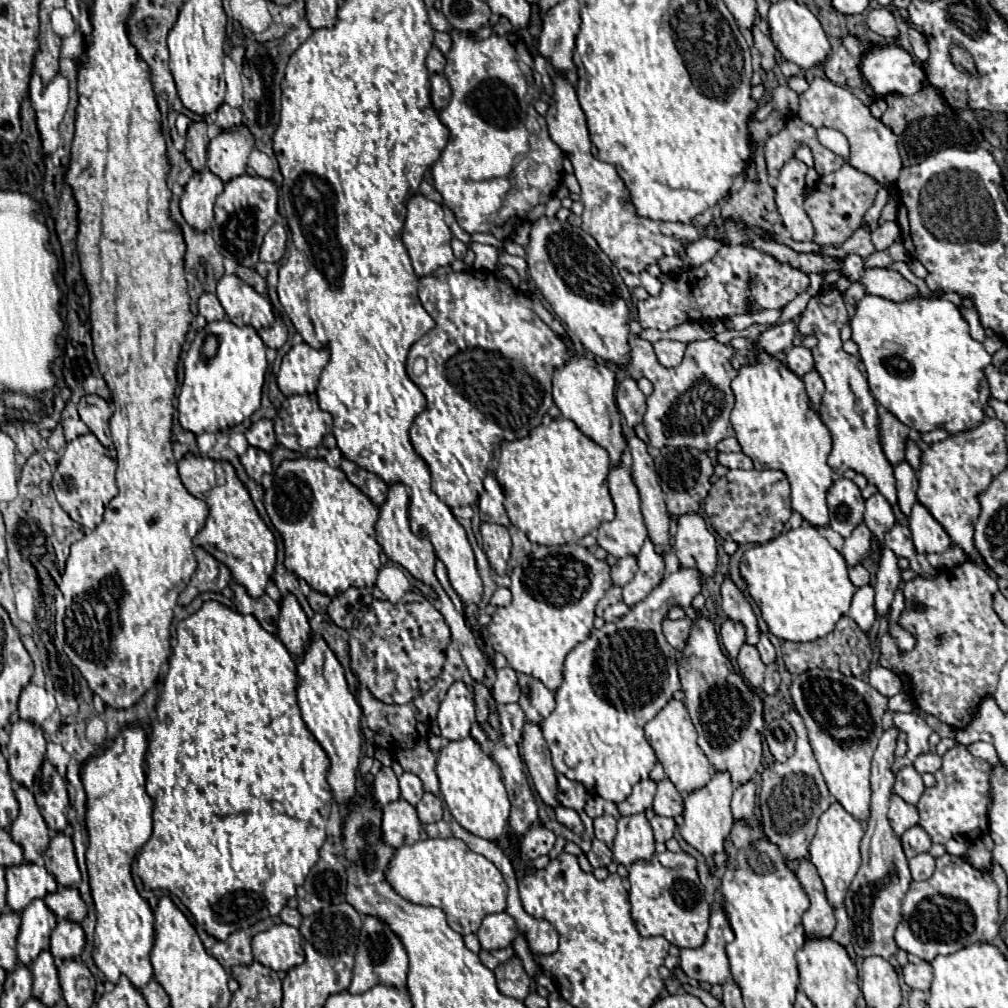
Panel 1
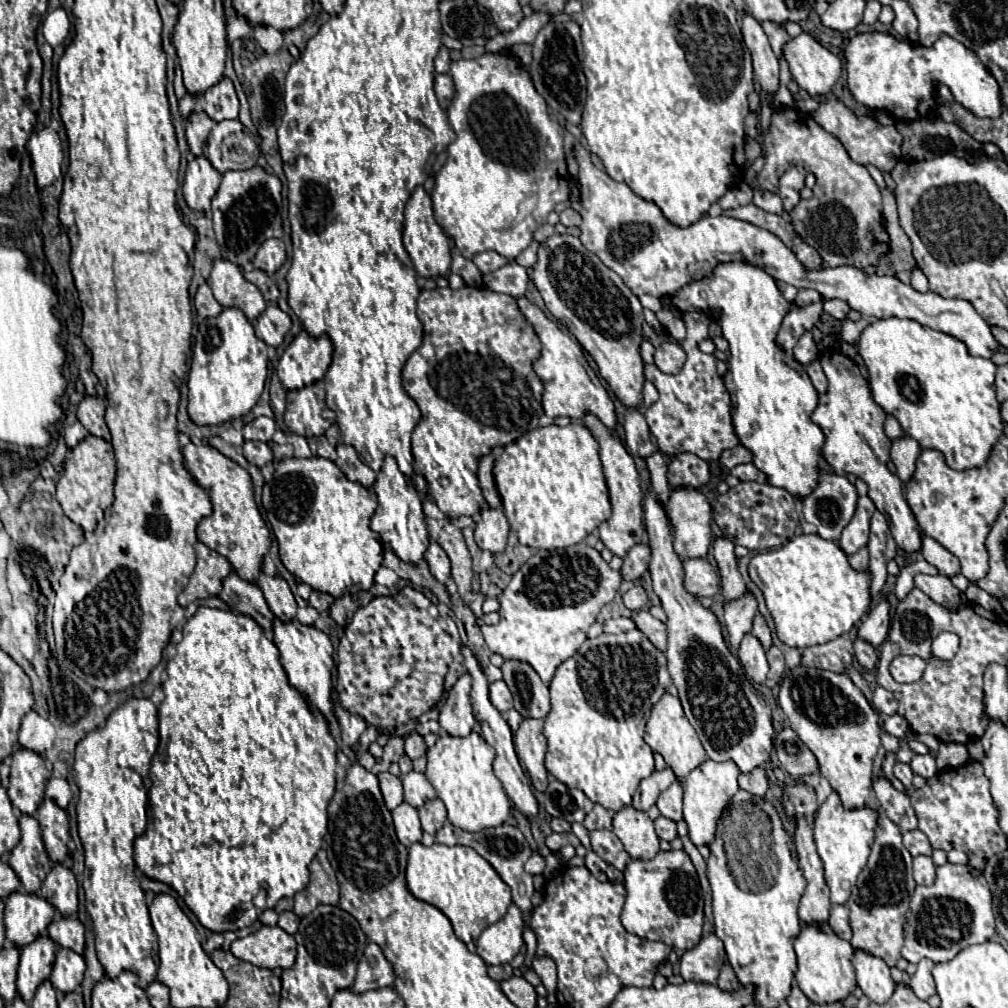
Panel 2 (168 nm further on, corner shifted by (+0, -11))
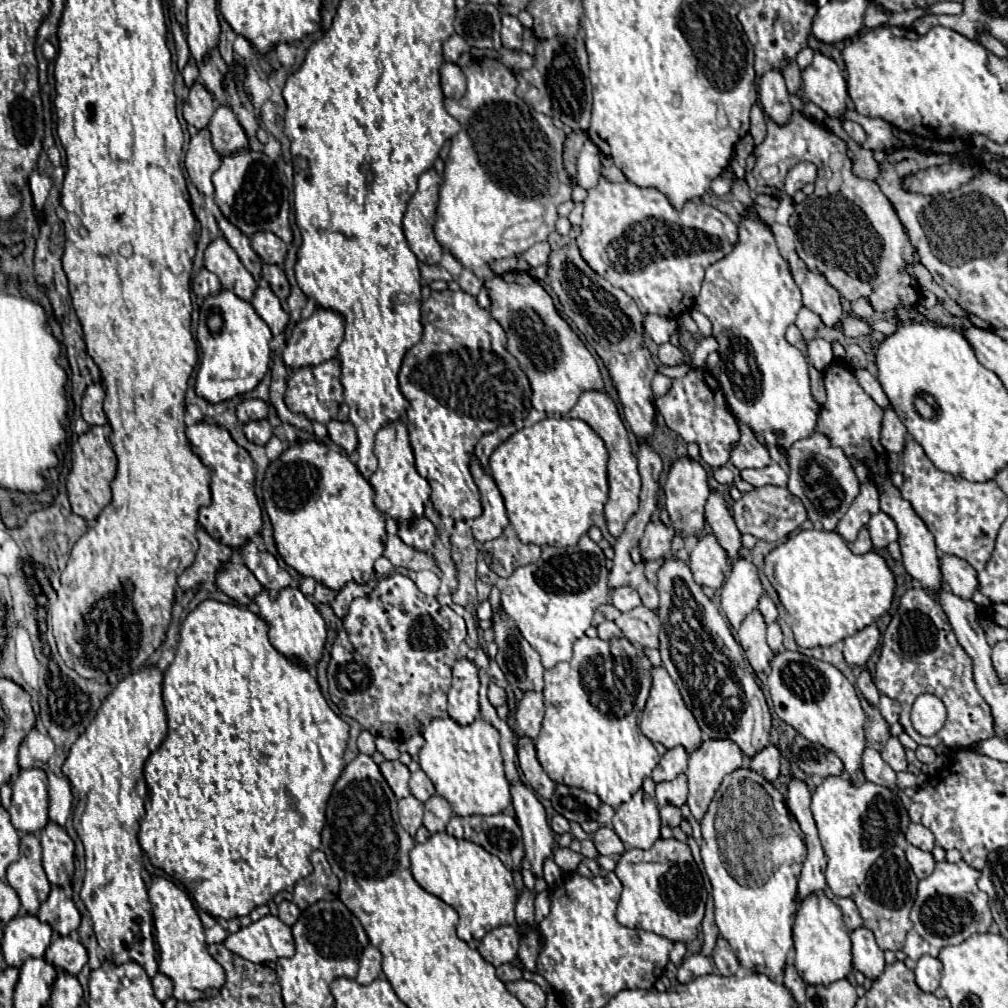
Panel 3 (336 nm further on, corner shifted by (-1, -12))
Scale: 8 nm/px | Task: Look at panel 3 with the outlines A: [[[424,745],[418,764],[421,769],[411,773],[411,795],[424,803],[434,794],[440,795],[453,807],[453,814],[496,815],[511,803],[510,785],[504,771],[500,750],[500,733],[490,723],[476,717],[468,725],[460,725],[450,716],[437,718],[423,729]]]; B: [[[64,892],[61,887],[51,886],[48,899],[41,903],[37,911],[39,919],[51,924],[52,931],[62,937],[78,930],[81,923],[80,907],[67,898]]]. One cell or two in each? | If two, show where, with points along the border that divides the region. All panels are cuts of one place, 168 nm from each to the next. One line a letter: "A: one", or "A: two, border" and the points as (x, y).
A: two, border (421, 767), (421, 770), (431, 781), (436, 793)
B: one

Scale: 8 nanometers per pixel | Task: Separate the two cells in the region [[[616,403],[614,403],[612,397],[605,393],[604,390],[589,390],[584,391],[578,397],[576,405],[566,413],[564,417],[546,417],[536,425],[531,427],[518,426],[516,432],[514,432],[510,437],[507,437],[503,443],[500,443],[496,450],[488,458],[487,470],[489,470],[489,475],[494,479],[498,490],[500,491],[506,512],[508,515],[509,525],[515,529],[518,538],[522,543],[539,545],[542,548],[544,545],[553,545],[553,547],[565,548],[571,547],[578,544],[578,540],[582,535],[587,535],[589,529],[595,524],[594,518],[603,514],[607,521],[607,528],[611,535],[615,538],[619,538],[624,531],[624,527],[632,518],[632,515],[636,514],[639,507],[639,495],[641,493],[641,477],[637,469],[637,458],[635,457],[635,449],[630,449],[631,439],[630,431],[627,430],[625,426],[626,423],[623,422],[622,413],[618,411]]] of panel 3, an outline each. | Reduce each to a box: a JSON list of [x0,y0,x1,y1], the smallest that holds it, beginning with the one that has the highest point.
[[564,390,641,538],[487,417,608,548]]

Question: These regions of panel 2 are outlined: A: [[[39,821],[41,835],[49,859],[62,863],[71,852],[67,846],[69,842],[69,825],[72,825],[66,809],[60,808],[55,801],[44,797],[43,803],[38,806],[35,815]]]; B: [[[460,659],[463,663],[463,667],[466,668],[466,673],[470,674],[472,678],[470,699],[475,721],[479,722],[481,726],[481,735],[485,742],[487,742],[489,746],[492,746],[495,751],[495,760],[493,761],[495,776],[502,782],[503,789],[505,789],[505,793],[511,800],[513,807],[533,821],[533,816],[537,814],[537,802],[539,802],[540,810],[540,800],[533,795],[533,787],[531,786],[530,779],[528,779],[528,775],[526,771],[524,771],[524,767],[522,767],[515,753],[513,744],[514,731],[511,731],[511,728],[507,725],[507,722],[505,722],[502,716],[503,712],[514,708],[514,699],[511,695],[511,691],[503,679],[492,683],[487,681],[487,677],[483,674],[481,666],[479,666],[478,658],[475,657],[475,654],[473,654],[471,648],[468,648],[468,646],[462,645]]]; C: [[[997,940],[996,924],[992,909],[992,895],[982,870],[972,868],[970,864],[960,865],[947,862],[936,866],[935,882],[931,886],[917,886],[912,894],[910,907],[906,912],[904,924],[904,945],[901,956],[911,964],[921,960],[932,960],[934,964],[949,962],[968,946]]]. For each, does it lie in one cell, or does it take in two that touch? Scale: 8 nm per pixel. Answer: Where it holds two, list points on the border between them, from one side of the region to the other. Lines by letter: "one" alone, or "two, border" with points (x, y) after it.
A: one
B: two, border (490, 683), (488, 685), (490, 702), (502, 712)
C: one

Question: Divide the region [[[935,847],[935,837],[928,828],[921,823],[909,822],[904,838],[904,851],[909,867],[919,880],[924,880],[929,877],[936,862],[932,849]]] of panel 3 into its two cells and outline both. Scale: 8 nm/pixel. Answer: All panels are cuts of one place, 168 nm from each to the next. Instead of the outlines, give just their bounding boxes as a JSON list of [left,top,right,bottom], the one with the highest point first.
[[904,822,935,852],[904,843,937,880]]

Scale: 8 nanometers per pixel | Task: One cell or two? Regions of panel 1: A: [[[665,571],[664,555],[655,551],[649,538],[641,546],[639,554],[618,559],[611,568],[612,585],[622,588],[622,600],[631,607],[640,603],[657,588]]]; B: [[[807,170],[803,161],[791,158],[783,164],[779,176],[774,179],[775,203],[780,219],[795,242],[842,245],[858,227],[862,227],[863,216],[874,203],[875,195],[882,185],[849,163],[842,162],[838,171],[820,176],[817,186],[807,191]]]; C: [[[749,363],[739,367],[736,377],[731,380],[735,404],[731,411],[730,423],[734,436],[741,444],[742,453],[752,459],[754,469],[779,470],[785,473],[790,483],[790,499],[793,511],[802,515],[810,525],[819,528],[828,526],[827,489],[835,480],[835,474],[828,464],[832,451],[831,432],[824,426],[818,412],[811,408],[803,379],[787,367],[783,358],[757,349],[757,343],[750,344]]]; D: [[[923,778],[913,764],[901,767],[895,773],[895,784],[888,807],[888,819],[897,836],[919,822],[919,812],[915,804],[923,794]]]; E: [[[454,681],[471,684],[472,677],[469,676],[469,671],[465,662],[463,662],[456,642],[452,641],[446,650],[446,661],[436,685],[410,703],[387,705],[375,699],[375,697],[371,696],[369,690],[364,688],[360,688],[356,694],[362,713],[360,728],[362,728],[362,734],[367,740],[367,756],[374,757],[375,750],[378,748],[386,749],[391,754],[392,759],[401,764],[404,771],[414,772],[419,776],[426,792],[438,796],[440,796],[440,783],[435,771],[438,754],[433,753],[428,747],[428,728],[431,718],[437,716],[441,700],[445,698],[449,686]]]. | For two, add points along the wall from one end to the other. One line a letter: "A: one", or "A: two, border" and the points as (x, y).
A: two, border (636, 556), (637, 570), (622, 588)
B: two, border (807, 191), (802, 206), (810, 219), (814, 240)
C: one
D: two, border (893, 792), (904, 799), (914, 804)
E: one

